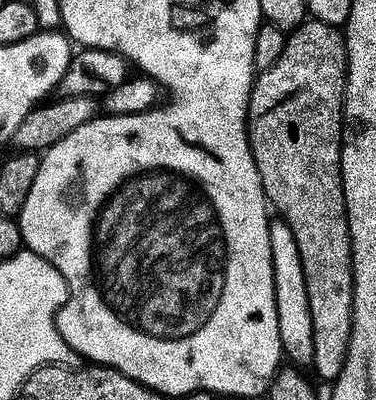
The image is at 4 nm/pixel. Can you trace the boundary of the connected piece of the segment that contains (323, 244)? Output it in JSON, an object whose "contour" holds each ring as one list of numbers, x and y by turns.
{"contour":[[308,20,294,31,287,39,287,47,283,49,281,60,273,64,273,68,262,71,256,77,255,86,251,90,251,108,249,111,249,137,251,151,255,154,255,163,267,193,268,203,277,211,278,217,288,222,293,228,293,236,297,236,297,248,301,248,301,260,305,264,305,284,309,288,309,304,313,308,313,344,315,345,315,360,313,370,316,370,327,384,334,384,341,376,347,363,347,353,351,344,351,311,355,308,355,268,351,264,351,229,347,219,347,201,343,191,343,104,347,97,347,40,336,27,324,22]]}

